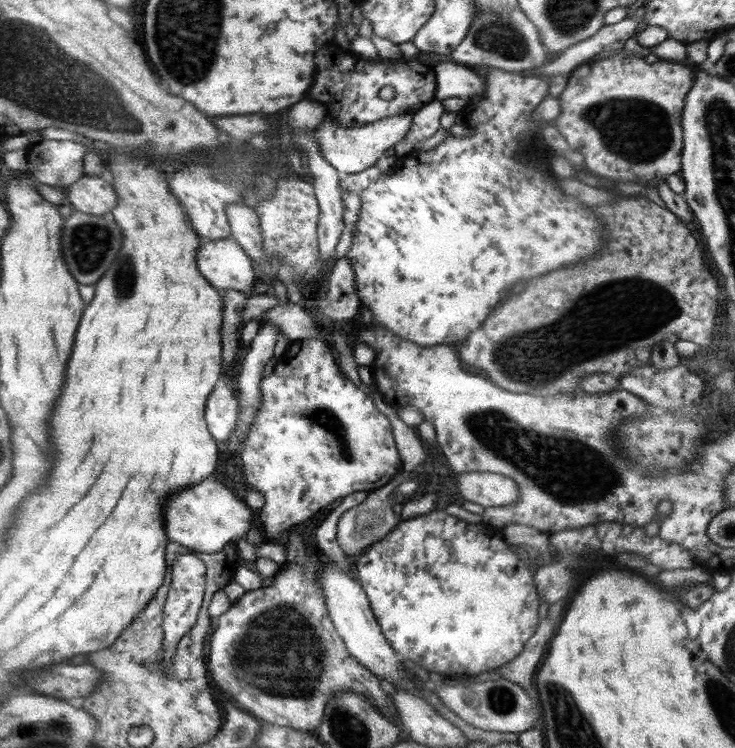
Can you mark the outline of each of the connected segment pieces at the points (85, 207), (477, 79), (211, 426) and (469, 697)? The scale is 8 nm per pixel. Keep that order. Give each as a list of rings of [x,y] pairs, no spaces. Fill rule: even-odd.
[[[104,174],[101,177],[82,176],[78,181],[66,188],[67,199],[73,206],[73,210],[86,214],[100,216],[110,212],[118,204],[118,195],[113,184]]]
[[[442,62],[433,66],[436,78],[434,100],[462,98],[466,103],[482,100],[485,93],[485,80],[468,66],[454,62]]]
[[[219,383],[208,395],[205,404],[205,419],[208,430],[218,442],[226,442],[235,431],[240,400],[234,388]]]
[[[490,679],[472,686],[439,686],[438,692],[444,706],[447,706],[468,724],[482,730],[496,732],[519,732],[534,728],[542,723],[540,705],[530,698],[529,692],[512,680]]]

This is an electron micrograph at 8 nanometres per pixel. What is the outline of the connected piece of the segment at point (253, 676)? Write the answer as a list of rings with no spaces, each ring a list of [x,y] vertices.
[[[315,551],[310,556],[306,555],[306,558],[305,562],[284,562],[274,576],[273,586],[268,589],[246,591],[218,617],[218,625],[210,638],[210,654],[207,662],[210,678],[216,680],[216,684],[224,692],[232,694],[234,700],[238,700],[236,702],[238,708],[248,710],[250,715],[263,721],[264,724],[316,732],[317,726],[322,722],[326,703],[342,691],[354,691],[366,697],[380,714],[395,725],[399,725],[391,695],[382,689],[380,680],[374,673],[363,667],[347,652],[344,641],[336,632],[329,617],[320,586],[321,572],[326,566],[324,556]]]

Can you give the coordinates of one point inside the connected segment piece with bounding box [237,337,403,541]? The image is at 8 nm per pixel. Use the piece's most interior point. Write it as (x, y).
(317, 437)

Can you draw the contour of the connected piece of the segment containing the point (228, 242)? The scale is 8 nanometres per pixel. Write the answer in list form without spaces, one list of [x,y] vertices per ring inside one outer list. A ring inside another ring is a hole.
[[[234,238],[201,239],[195,264],[221,297],[229,290],[237,290],[250,297],[254,282],[260,277],[253,260]]]

